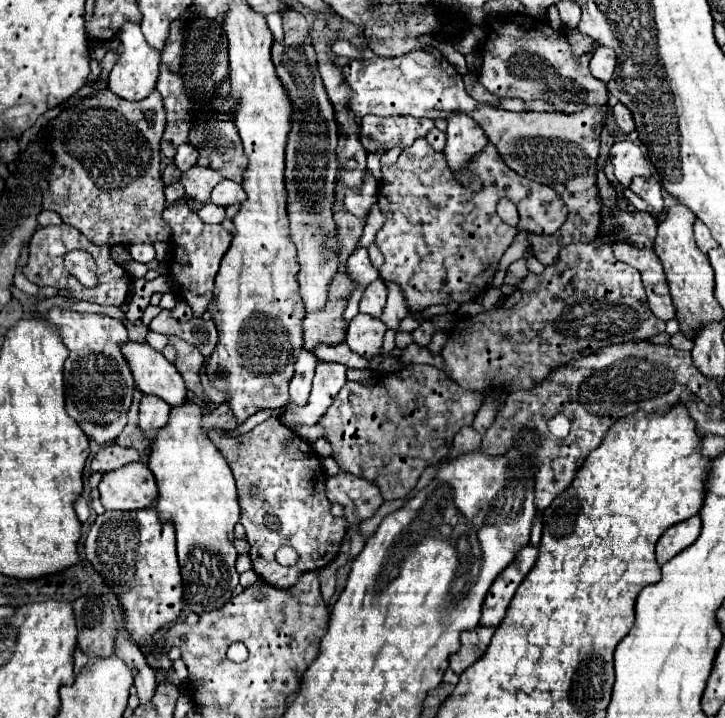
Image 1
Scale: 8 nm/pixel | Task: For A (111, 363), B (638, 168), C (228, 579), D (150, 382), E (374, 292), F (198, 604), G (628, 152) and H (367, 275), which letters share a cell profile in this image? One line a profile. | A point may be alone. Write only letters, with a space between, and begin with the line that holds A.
A
B G
C F
D
E
H

